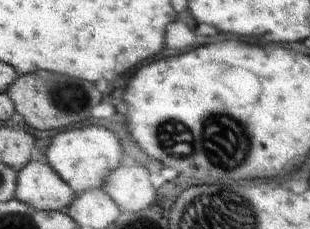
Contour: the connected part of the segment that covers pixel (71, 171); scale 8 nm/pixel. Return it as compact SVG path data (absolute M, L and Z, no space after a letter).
M103 126L74 128L56 134L47 148L47 162L58 173L58 176L80 196L94 188L101 188L109 178L110 172L115 172L120 166L124 148L114 131Z

